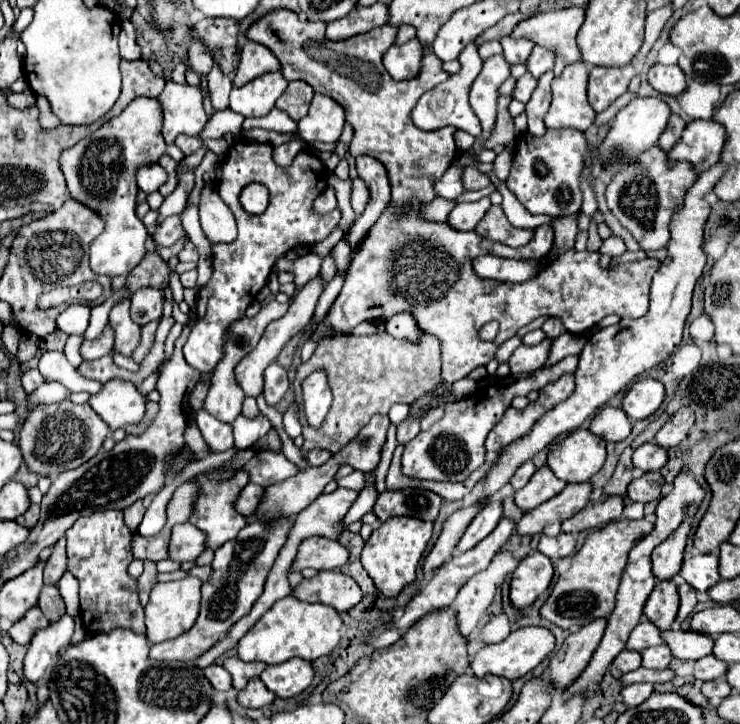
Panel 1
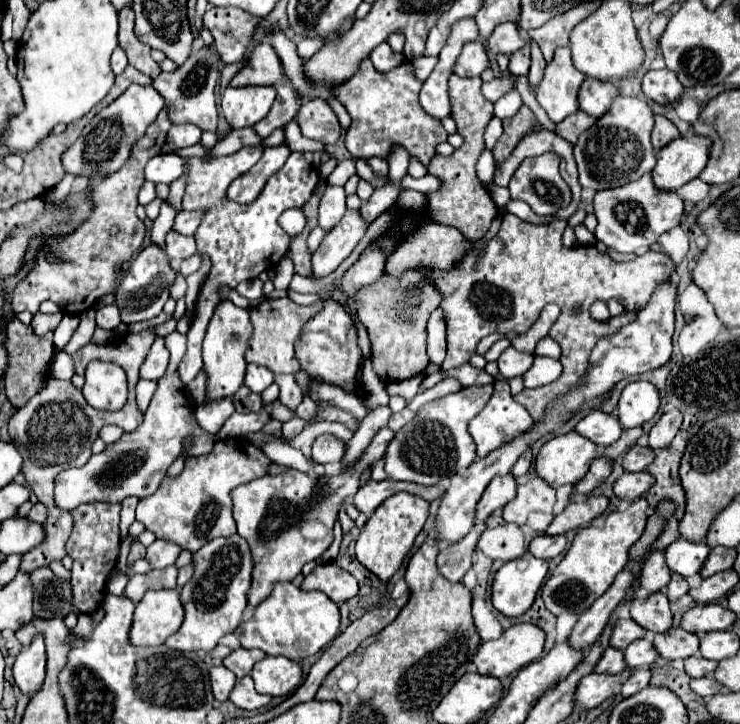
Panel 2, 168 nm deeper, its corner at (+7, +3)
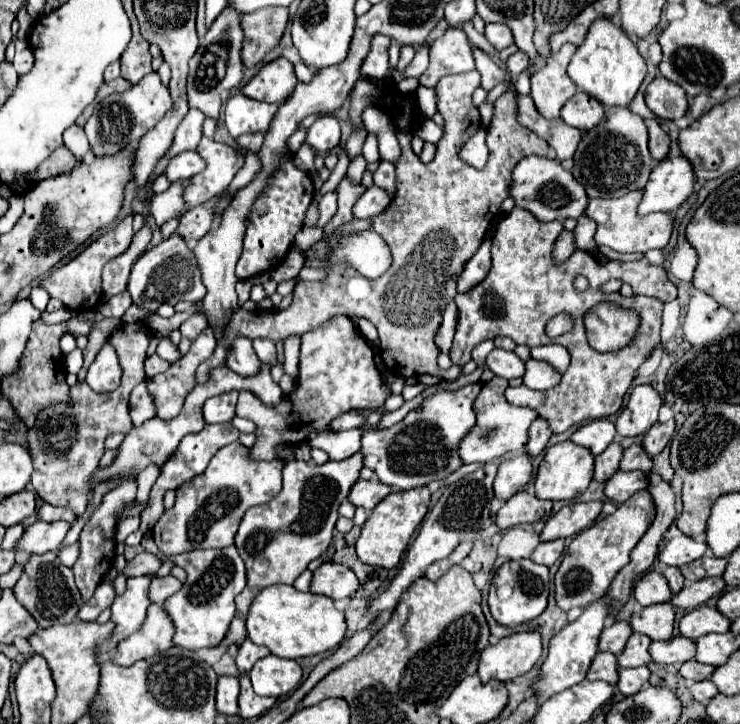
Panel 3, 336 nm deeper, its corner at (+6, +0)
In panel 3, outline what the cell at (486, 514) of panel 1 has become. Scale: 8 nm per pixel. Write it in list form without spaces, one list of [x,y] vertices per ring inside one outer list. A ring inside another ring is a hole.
[[[524,452],[516,454],[510,460],[504,460],[494,478],[494,494],[502,500],[512,498],[520,492],[532,476],[532,460]]]

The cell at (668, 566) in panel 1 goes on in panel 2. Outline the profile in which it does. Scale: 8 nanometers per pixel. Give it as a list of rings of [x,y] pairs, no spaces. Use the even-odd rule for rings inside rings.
[[[653,551],[641,569],[641,577],[639,577],[641,587],[647,593],[657,593],[669,585],[669,579],[671,579],[671,571],[665,565],[663,551]]]

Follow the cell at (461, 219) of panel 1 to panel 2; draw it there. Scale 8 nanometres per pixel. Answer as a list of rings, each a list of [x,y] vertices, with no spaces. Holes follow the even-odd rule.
[[[483,149],[481,155],[479,155],[479,161],[477,161],[477,175],[479,179],[491,187],[493,185],[493,173],[495,173],[495,161],[493,161],[493,155],[491,155],[491,149]]]

